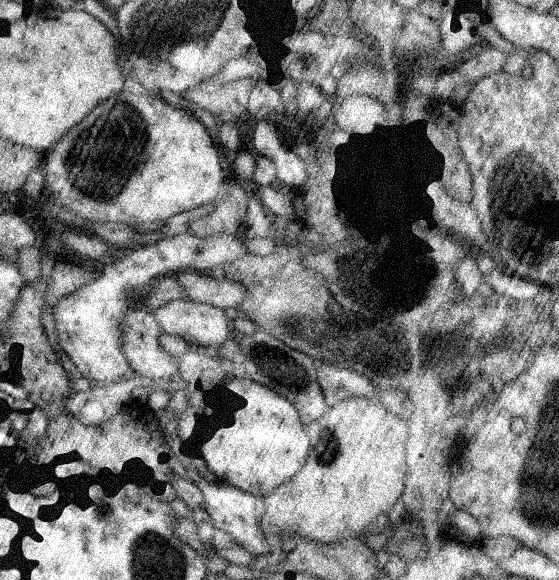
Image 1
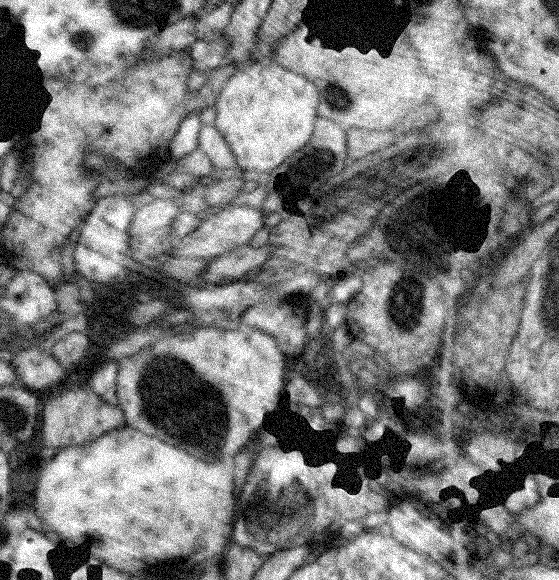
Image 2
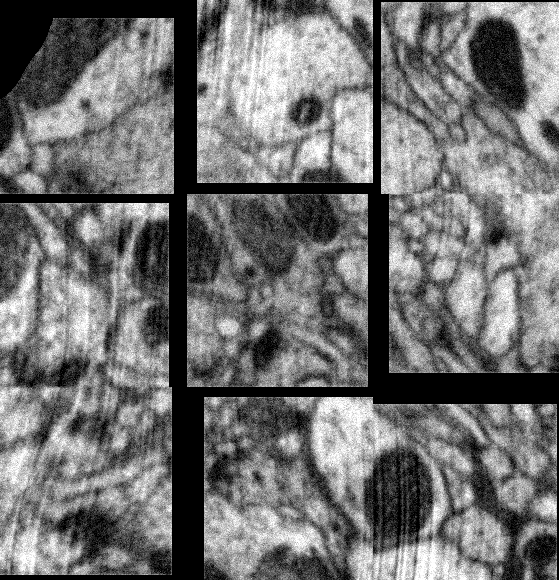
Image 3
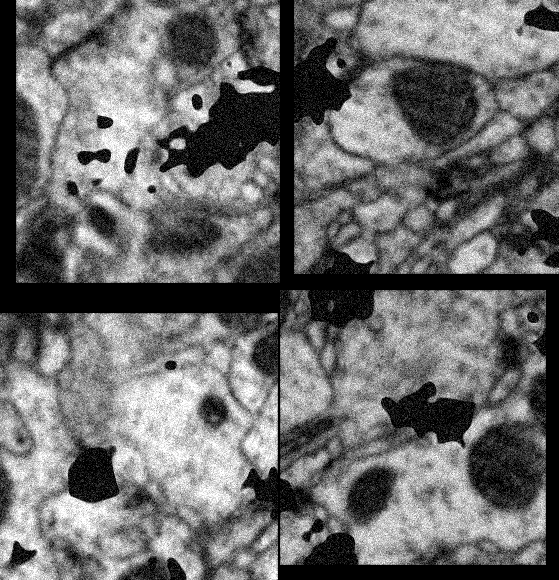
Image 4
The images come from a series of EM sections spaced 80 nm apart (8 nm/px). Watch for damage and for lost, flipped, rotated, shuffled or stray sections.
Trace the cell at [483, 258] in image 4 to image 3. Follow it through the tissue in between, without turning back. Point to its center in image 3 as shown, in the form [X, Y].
[502, 314]

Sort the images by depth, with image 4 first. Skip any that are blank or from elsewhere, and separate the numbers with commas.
4, 3, 2, 1

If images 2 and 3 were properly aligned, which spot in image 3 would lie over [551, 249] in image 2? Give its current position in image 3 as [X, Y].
[31, 238]

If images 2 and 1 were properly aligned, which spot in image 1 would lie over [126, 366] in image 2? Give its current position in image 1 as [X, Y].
[61, 205]

